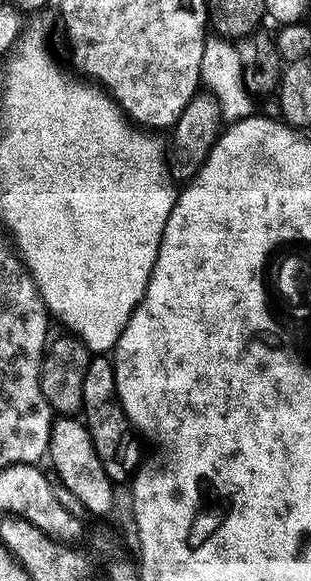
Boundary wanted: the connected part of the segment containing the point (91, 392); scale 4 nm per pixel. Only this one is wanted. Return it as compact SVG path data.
M92 355L85 370L85 383L81 386L81 394L83 395L81 416L93 438L93 450L97 450L97 458L101 458L101 466L111 479L112 485L119 486L123 483L126 485L141 464L140 441L128 423L123 407L119 404L119 395L115 392L115 365L110 355Z

